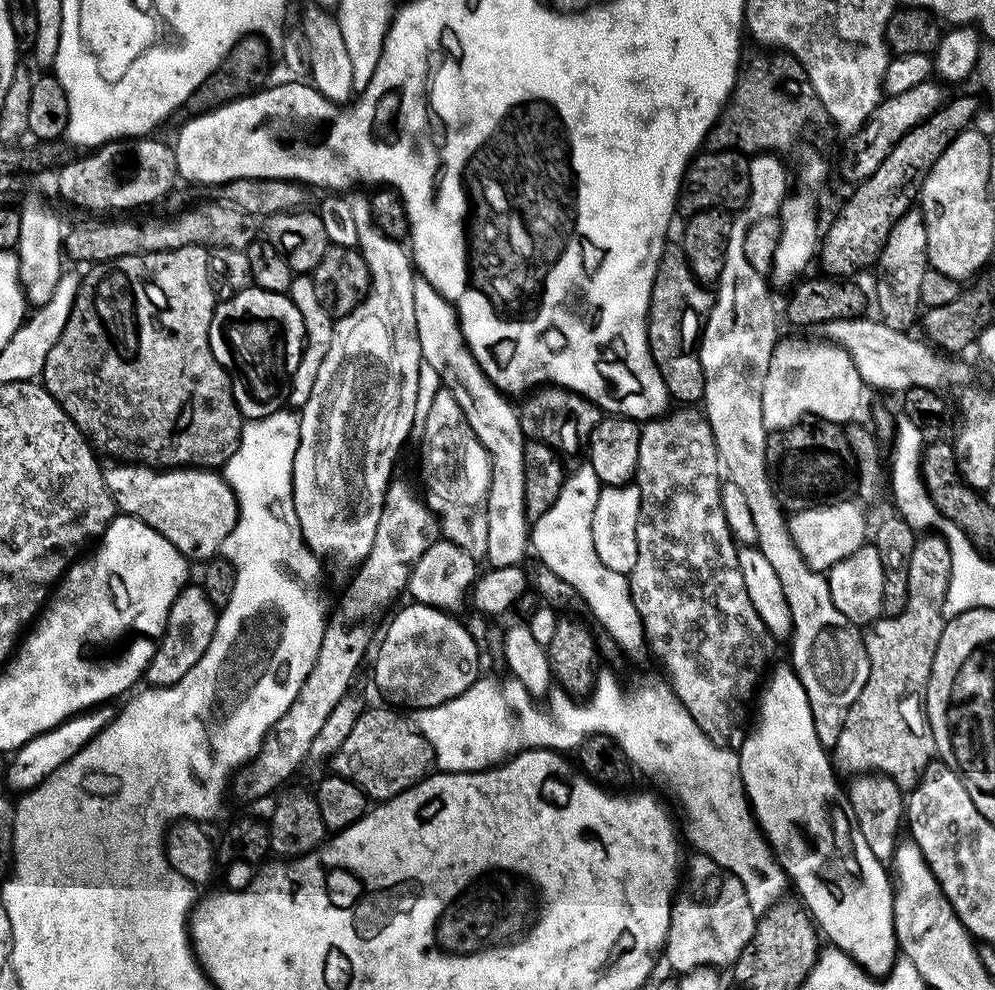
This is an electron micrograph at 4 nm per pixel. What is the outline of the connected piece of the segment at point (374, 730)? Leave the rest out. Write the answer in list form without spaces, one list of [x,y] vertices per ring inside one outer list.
[[[365,707],[341,748],[330,759],[331,771],[358,785],[372,802],[392,800],[410,790],[429,775],[434,764],[432,747],[424,735],[417,732],[415,723],[409,717],[407,720],[399,716],[395,707],[387,707]]]

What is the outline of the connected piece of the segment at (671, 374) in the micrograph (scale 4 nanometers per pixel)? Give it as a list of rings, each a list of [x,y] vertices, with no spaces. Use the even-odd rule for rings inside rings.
[[[669,247],[661,256],[656,276],[652,279],[652,300],[648,303],[648,348],[652,352],[652,361],[664,375],[673,401],[700,402],[704,399],[703,370],[693,345],[688,345],[692,340],[688,323],[696,316],[696,304],[704,300],[704,292],[699,287],[703,288],[692,275],[683,247]]]

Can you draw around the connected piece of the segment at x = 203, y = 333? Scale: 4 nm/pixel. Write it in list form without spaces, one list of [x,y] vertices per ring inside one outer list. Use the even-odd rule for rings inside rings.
[[[195,244],[194,246],[182,246],[166,250],[165,252],[156,252],[156,282],[142,276],[130,276],[120,262],[134,262],[136,270],[138,264],[146,264],[150,262],[146,258],[146,252],[142,254],[130,254],[122,258],[114,258],[113,260],[102,260],[91,265],[92,268],[87,273],[83,273],[80,288],[76,292],[76,301],[70,310],[70,318],[66,318],[66,326],[62,330],[62,334],[58,334],[58,342],[54,342],[54,346],[50,350],[50,354],[46,354],[46,362],[42,373],[42,387],[56,401],[58,406],[62,406],[62,410],[76,423],[81,432],[88,437],[89,444],[97,453],[105,452],[111,459],[116,462],[127,462],[130,464],[143,464],[157,470],[167,470],[169,468],[206,468],[209,470],[223,469],[224,463],[232,457],[234,450],[240,445],[240,429],[242,427],[242,417],[238,406],[234,402],[234,394],[232,393],[232,380],[228,376],[228,372],[214,358],[214,354],[210,350],[210,342],[208,335],[210,334],[210,322],[212,321],[212,312],[216,309],[218,296],[212,293],[212,280],[208,277],[208,264],[210,268],[210,252],[209,249],[203,248]],[[140,292],[146,294],[156,294],[156,330],[154,336],[146,340],[144,330],[142,330],[142,318],[140,318]]]

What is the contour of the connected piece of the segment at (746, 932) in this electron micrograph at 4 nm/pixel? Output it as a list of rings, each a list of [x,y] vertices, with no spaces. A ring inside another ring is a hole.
[[[696,854],[696,857],[692,860],[692,873],[688,876],[688,889],[681,891],[679,895],[675,897],[672,906],[672,921],[670,922],[670,930],[668,931],[668,941],[664,943],[662,949],[663,959],[668,959],[672,963],[672,968],[676,971],[676,974],[687,974],[697,970],[707,969],[709,966],[716,966],[712,964],[732,964],[740,955],[745,951],[749,951],[752,939],[756,933],[756,921],[758,919],[758,913],[750,906],[750,898],[746,894],[744,889],[744,883],[740,881],[736,876],[726,874],[724,869],[718,867],[709,856],[703,854]]]

